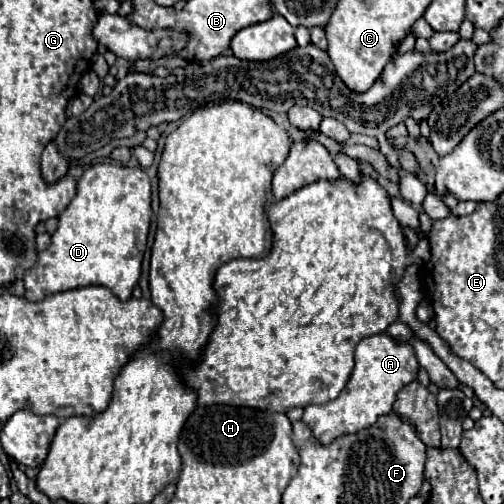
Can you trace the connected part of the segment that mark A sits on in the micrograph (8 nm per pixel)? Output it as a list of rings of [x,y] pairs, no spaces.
[[[385,333],[365,337],[355,347],[355,367],[341,395],[323,405],[307,405],[303,413],[303,423],[323,445],[329,445],[343,433],[367,429],[375,423],[377,417],[387,415],[391,411],[397,391],[417,379],[417,371],[419,363],[409,343],[399,343]]]

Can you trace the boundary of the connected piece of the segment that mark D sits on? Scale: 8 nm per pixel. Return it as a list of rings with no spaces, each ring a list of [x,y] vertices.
[[[93,165],[85,169],[77,183],[77,195],[59,215],[59,227],[51,235],[51,245],[39,253],[37,265],[25,273],[25,299],[43,301],[49,293],[69,291],[87,285],[101,285],[113,291],[115,297],[127,301],[141,275],[141,261],[151,225],[151,181],[141,167],[123,165]]]

